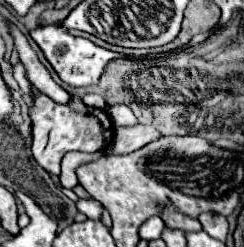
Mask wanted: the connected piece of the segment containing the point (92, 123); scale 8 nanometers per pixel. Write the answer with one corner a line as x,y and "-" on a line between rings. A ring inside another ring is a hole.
40,92
36,94
34,108
30,110
30,118
32,118
32,138
34,138
32,156
44,170
48,170
52,174
60,174
60,160
66,152
70,152
70,150
78,150
78,152
104,150
114,136
110,116
104,110
88,108
82,102
72,102
68,106
60,106
54,100
50,100
46,94
40,94

